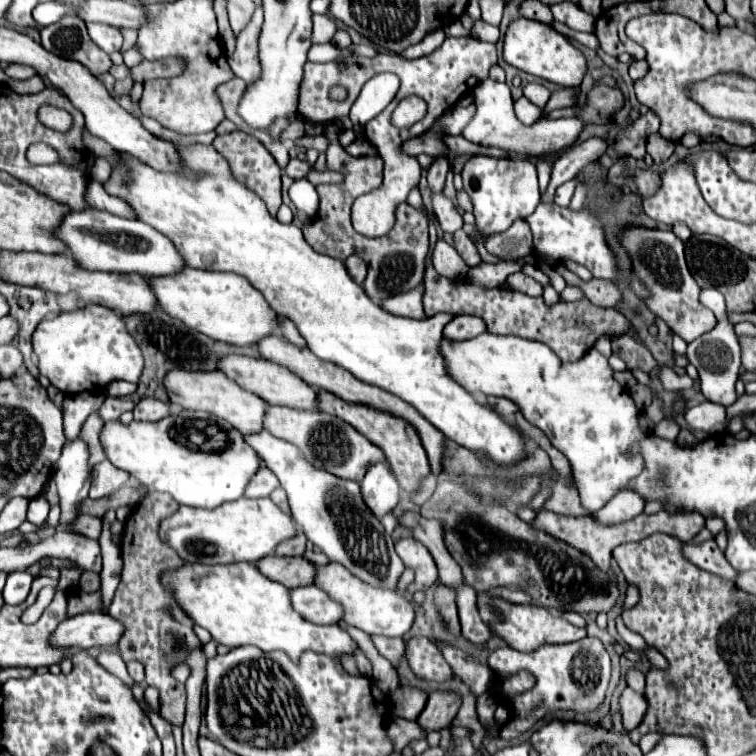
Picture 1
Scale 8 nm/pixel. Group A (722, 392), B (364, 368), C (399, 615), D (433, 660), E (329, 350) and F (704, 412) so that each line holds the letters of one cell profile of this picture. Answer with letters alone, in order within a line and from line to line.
A
B E
C
D
F

